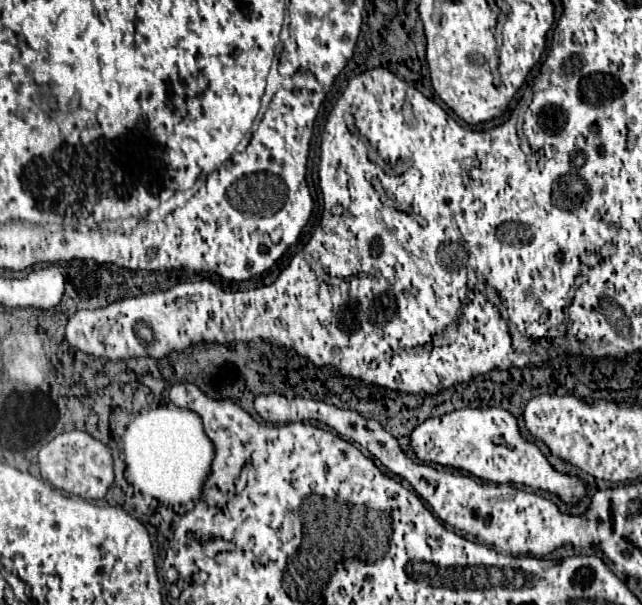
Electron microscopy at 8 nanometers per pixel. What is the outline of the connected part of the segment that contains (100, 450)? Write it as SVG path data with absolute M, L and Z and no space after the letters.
M81 430L59 434L51 442L47 442L39 450L39 468L41 468L41 476L47 482L51 482L55 488L81 496L85 500L103 498L105 492L109 490L109 486L113 484L111 450Z

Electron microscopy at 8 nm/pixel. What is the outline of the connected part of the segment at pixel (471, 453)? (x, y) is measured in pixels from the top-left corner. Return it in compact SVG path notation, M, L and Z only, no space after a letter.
M463 408L439 418L429 418L413 428L409 446L421 462L461 469L487 482L511 482L541 488L561 496L569 504L581 500L585 494L581 480L555 472L541 454L539 446L521 438L517 418L503 408Z

